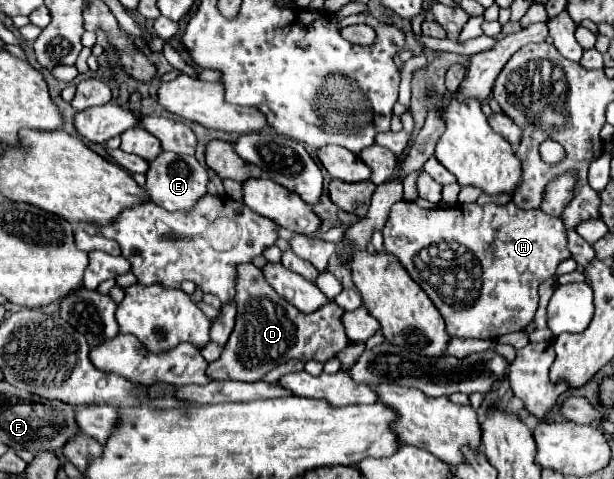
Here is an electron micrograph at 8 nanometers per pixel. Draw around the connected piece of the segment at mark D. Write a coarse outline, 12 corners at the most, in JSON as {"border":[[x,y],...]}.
{"border":[[258,267],[238,271],[236,327],[208,377],[260,381],[350,345],[340,307],[304,315]]}

